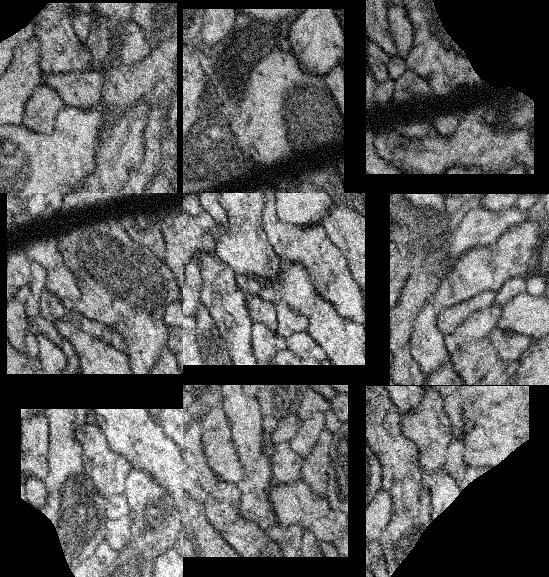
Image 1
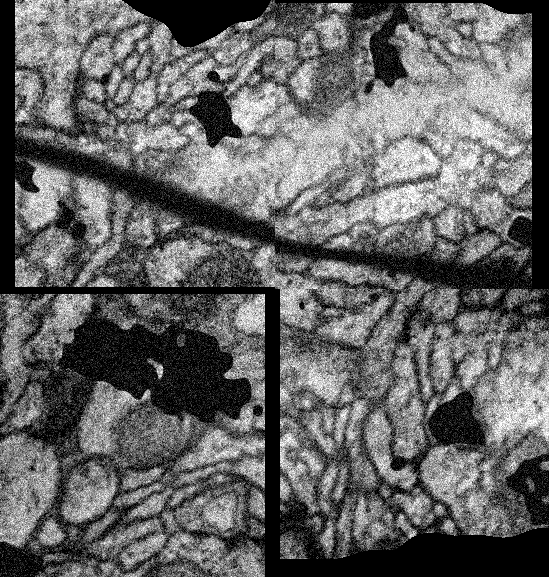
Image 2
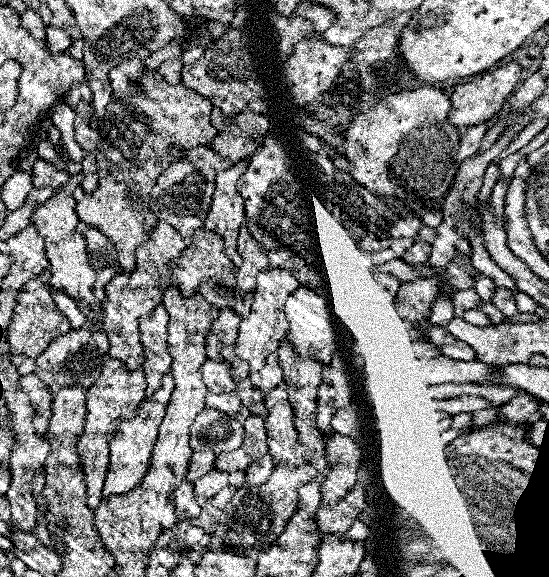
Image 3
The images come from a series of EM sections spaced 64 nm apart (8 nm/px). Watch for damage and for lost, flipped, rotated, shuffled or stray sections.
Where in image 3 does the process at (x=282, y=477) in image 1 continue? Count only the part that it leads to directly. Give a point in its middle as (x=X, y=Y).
(x=186, y=507)

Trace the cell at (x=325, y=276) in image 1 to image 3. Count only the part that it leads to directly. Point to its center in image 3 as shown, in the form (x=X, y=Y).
(x=302, y=377)

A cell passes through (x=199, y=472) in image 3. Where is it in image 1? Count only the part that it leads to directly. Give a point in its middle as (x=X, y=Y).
(x=286, y=429)

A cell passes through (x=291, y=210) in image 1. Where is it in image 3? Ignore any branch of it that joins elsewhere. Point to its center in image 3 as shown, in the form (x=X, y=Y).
(x=313, y=335)

